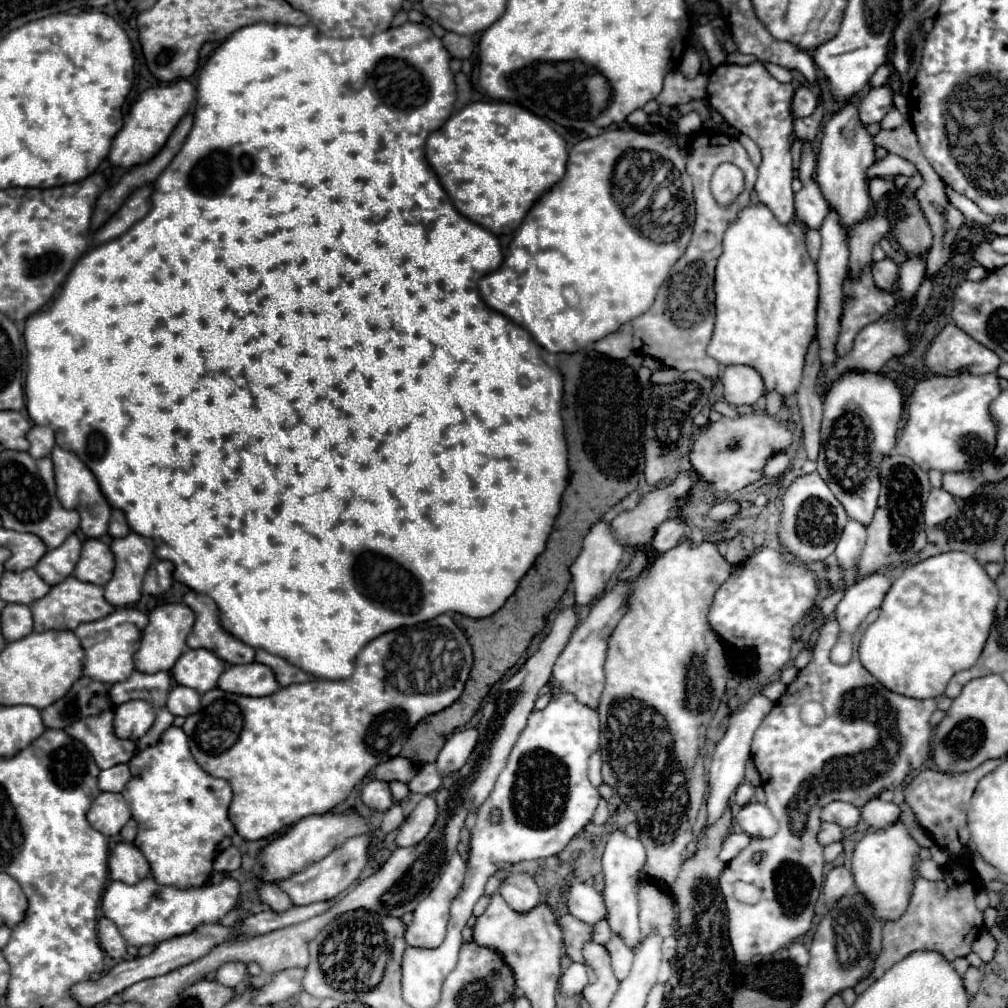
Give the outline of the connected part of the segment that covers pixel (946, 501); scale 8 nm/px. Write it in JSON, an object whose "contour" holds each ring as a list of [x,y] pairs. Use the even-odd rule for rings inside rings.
{"contour":[[[932,488],[928,500],[922,506],[926,526],[940,526],[956,510],[954,496],[942,488]]]}

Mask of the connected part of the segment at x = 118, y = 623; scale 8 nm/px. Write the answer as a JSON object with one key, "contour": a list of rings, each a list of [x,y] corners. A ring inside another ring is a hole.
{"contour":[[[128,606],[116,608],[112,614],[104,616],[102,620],[80,624],[74,630],[74,634],[80,638],[82,648],[86,652],[84,674],[94,680],[106,682],[106,684],[126,680],[134,670],[132,656],[134,656],[136,648],[140,646],[140,636],[142,636],[142,630],[146,628],[146,624],[148,624],[148,616],[144,612],[140,612],[136,608],[128,608]]]}

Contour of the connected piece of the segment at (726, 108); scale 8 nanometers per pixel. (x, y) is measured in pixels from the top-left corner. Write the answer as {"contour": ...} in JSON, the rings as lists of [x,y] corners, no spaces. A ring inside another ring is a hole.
{"contour":[[[760,62],[750,66],[738,64],[720,64],[714,68],[708,80],[708,102],[714,110],[718,110],[724,120],[740,130],[742,134],[750,136],[758,148],[762,150],[762,164],[758,168],[756,180],[756,194],[758,200],[772,210],[780,224],[790,224],[794,220],[794,168],[792,168],[792,96],[794,86],[782,84],[772,78]]]}

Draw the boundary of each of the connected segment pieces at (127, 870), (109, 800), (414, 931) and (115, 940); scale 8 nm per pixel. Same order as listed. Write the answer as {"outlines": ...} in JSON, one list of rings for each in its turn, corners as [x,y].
{"outlines":[[[[118,842],[108,860],[110,878],[124,884],[136,884],[150,874],[150,864],[134,844]]],[[[100,792],[88,810],[88,822],[104,836],[116,836],[128,820],[130,808],[122,794]]],[[[456,852],[450,858],[450,864],[446,866],[446,872],[442,874],[438,886],[416,906],[414,910],[414,918],[412,924],[406,928],[406,942],[408,946],[420,946],[420,948],[436,948],[442,944],[444,936],[446,936],[446,924],[450,920],[450,904],[456,898],[462,880],[464,880],[464,872],[466,872],[466,860],[460,856],[460,852]]],[[[100,918],[98,920],[98,940],[100,940],[100,946],[102,950],[110,956],[110,958],[124,958],[126,954],[126,942],[122,938],[122,934],[118,932],[116,924],[108,918]]]]}

